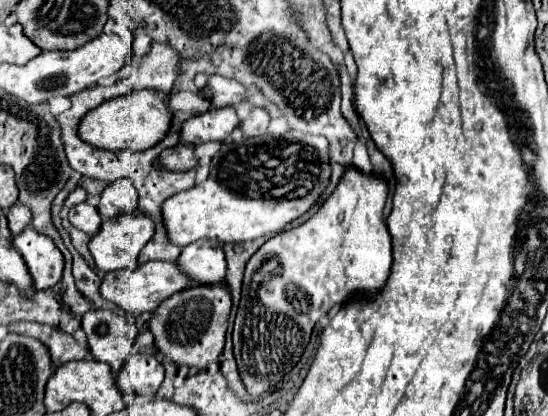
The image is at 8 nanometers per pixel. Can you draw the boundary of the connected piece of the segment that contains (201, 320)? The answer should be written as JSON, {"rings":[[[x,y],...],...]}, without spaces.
{"rings":[[[198,284],[184,288],[164,300],[164,304],[154,310],[150,318],[150,332],[154,334],[154,344],[164,356],[168,356],[176,364],[206,368],[222,354],[230,310],[232,296],[230,290],[224,286]]]}

